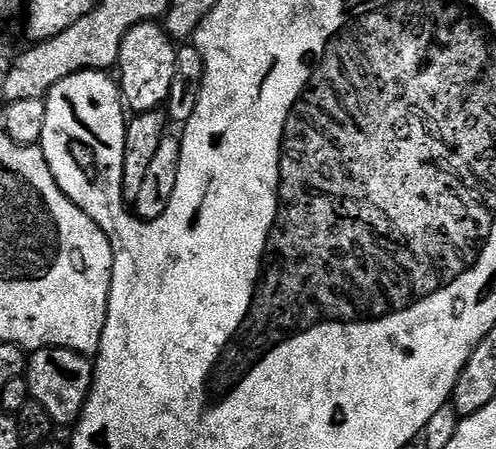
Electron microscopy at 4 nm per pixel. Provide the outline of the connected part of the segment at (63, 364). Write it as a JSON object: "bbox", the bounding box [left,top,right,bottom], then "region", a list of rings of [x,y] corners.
{"bbox":[24,346,93,428],"region":[[[58,346],[34,350],[29,354],[29,369],[24,378],[29,381],[30,399],[47,408],[53,418],[54,427],[72,428],[77,425],[93,387],[93,362],[86,355]]]}

